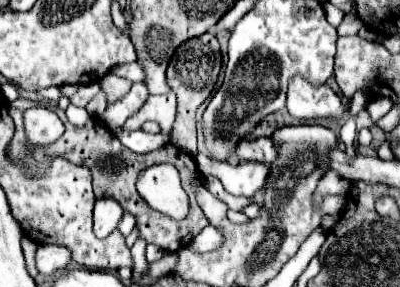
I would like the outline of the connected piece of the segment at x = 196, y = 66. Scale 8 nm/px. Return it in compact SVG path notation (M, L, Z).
M211 31L181 43L181 47L177 47L177 51L173 53L173 59L169 61L167 83L177 93L177 119L173 125L171 143L189 155L197 155L197 127L195 127L197 109L215 89L219 71L221 71L221 51L219 41Z

